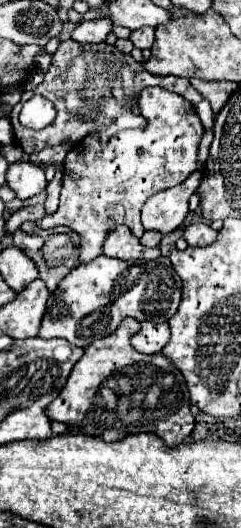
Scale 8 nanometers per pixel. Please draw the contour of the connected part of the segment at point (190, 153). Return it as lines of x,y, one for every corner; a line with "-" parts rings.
160,86
144,88
138,104
148,120
142,132
118,132
106,146
100,146
98,134
90,134
86,140
72,146
64,160
60,206
52,216
44,216
36,222
40,228
62,224
78,232
84,248
84,252
80,252
80,262
90,262
90,236
106,236
108,222
124,224
134,236
142,236
142,204
152,194
178,186
197,169
198,144
204,128
194,106

